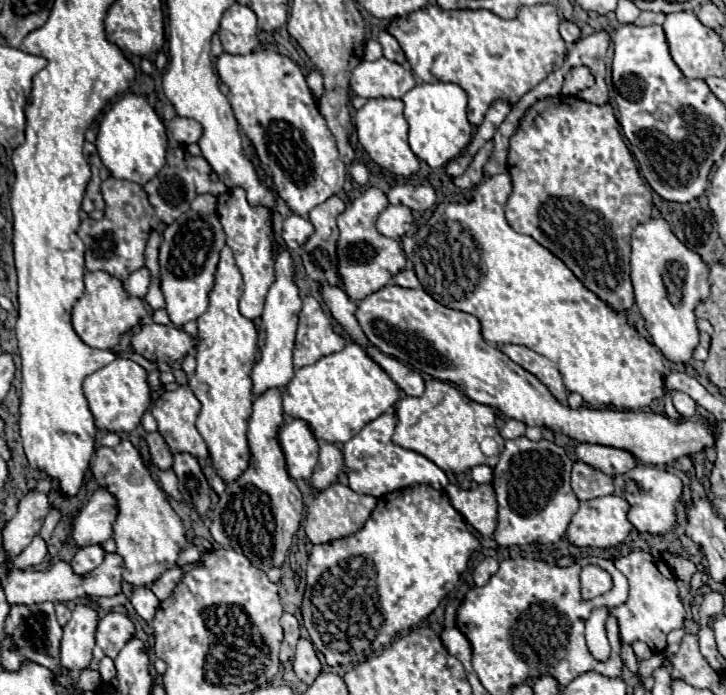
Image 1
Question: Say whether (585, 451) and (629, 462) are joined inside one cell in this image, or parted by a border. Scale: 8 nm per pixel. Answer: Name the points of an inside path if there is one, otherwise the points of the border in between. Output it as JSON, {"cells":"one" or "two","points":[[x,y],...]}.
{"cells":"one","points":[[607,451]]}

